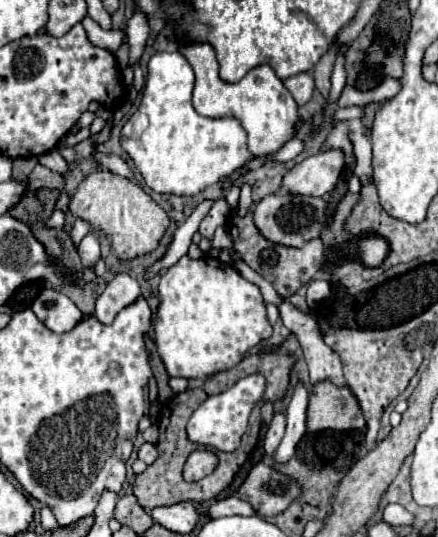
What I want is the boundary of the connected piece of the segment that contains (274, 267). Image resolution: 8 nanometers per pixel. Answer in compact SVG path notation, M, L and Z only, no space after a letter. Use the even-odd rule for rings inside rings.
M251 210L245 218L239 218L237 212L229 222L229 234L233 240L233 250L237 252L237 256L241 256L241 260L251 266L257 274L261 274L265 280L269 280L277 294L281 298L291 298L303 284L311 282L315 272L321 268L323 264L323 252L325 246L321 242L321 238L309 240L303 248L287 248L287 246L279 246L279 244L271 244L267 238L261 236L261 232L255 228L253 218L251 218Z

